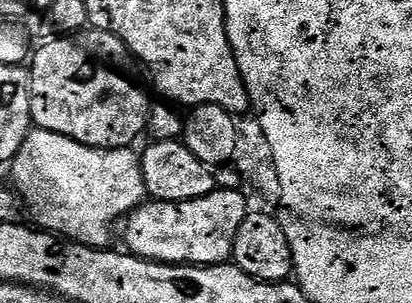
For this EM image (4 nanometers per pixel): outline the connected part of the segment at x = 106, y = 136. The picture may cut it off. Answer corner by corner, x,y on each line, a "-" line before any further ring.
84,30
74,36
59,36
51,38
48,44
43,44
34,49
33,55
29,60
29,71
31,74
31,118
35,128
44,128
53,134
65,134
65,138
73,138
77,142
81,142
85,146
93,146
94,148
130,148
136,142
135,139
141,137
147,131
147,123
149,122
149,114
153,103
153,96
143,89
141,81
135,77
135,68
137,69
137,61
127,47
121,42
121,38
117,38
111,32
100,32
98,30

